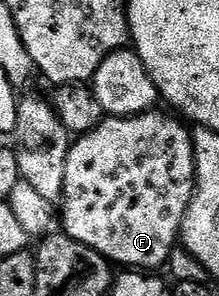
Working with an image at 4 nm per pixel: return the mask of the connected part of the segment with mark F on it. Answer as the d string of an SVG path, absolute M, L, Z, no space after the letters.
M160 110L143 111L140 115L127 115L126 117L118 117L117 115L106 117L94 129L90 129L86 134L79 136L69 146L66 153L64 198L58 204L58 223L64 226L61 227L63 234L68 235L74 241L82 241L82 245L94 249L113 265L121 263L119 265L121 268L139 269L145 273L152 273L160 269L156 267L162 266L171 257L172 250L178 247L180 226L196 188L196 158L194 157L194 145L192 144L192 131L175 114L169 113L167 110L164 110L165 112Z

